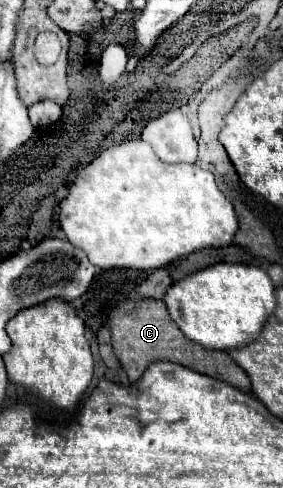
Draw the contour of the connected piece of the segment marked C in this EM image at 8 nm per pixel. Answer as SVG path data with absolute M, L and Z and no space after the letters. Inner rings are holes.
M142 299L142 301L118 303L110 311L110 331L112 331L114 351L124 371L128 373L130 383L136 383L152 361L166 359L182 367L188 367L192 371L198 371L202 375L208 375L216 381L224 381L244 393L250 393L248 375L232 361L232 357L226 351L204 351L204 347L192 343L192 339L184 339L182 331L176 327L176 323L172 323L172 317L168 315L168 309L162 301Z

